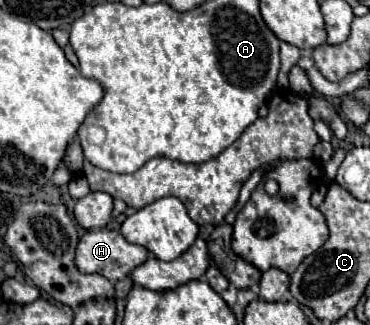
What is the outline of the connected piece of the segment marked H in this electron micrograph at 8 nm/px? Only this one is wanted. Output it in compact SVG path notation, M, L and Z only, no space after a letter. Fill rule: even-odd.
M109 229L87 231L77 245L77 267L83 273L101 273L109 281L125 279L149 257L141 245L129 243L121 233Z

